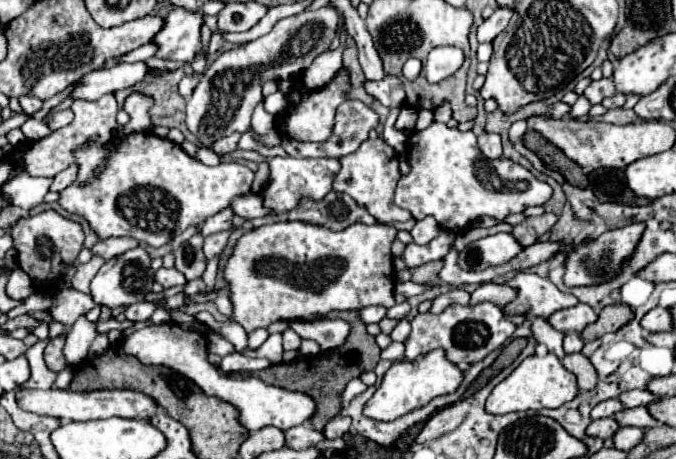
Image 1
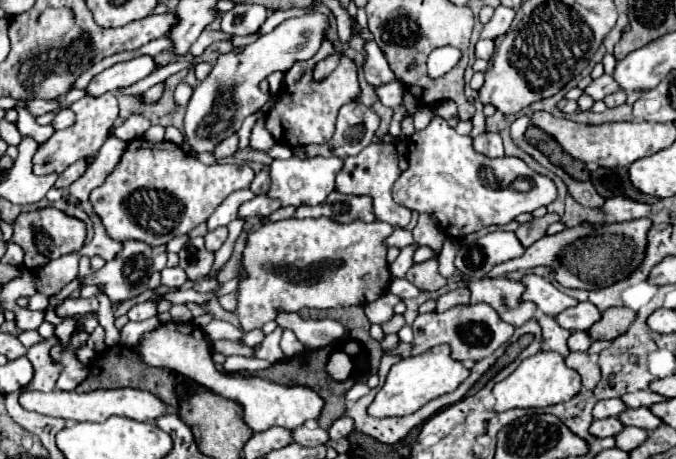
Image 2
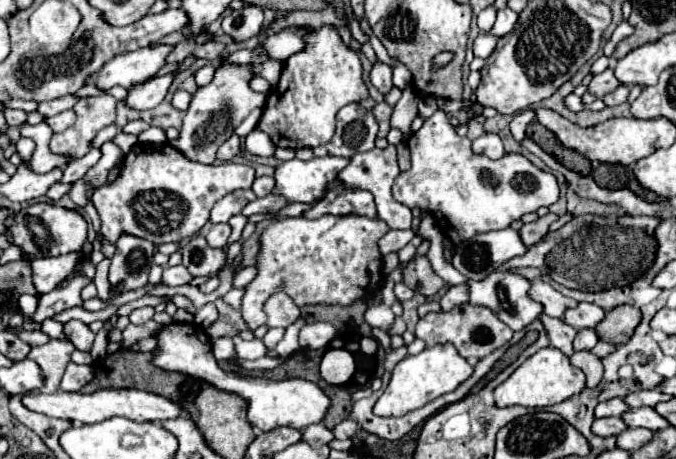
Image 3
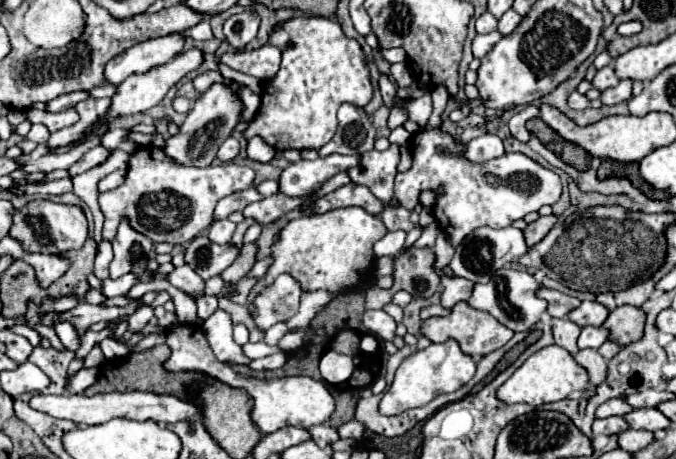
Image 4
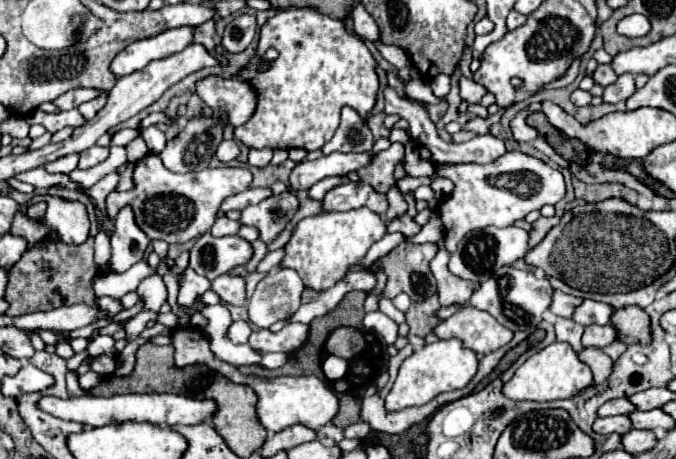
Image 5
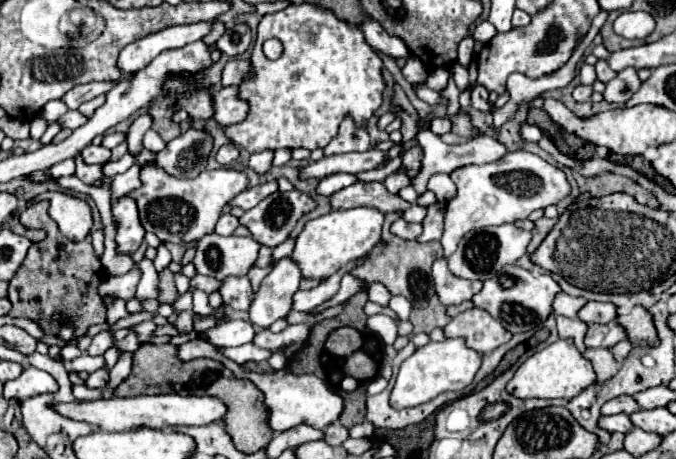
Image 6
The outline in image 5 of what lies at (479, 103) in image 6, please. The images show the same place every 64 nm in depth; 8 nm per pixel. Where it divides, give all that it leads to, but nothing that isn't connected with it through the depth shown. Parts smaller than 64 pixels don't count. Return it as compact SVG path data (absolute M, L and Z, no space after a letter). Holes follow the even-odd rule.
M460 76L460 96L468 102L468 104L480 104L482 96L484 96L484 88L480 84L476 84L474 80Z

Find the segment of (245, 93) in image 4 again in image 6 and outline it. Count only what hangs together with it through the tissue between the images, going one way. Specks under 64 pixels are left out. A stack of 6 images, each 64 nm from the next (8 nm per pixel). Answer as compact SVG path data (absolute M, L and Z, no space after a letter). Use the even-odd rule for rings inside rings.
M236 86L212 90L212 98L214 98L214 120L218 126L226 128L226 126L236 124L246 118L248 106L246 106L246 102L238 100Z

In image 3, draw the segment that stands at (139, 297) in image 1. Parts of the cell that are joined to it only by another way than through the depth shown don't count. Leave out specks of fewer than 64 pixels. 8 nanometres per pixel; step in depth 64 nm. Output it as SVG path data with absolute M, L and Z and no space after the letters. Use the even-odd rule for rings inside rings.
M122 234L116 242L116 252L110 264L110 284L124 282L124 290L140 288L148 282L148 270L156 246L148 240L138 240L138 236ZM78 274L67 286L56 288L52 292L48 292L48 294L42 294L40 300L38 300L38 310L36 310L36 316L34 318L38 322L43 322L66 309L77 306L81 307L83 303L81 291L91 282L92 280L88 277Z

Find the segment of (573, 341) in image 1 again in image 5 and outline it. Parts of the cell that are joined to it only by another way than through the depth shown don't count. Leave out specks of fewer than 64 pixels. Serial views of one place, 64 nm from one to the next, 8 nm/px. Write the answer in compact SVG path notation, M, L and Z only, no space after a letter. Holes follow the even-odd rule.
M590 324L590 326L586 326L586 330L584 330L582 346L584 346L584 348L588 348L588 346L604 348L604 346L612 344L614 340L618 340L618 330L616 330L612 324L606 324L606 326Z

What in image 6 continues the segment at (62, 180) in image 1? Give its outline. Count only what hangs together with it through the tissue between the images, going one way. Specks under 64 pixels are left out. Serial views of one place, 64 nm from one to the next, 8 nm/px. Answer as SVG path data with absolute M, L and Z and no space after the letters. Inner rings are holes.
M90 144L90 148L84 148L82 150L82 158L86 164L104 164L110 160L110 150L104 148L104 146L94 146Z

